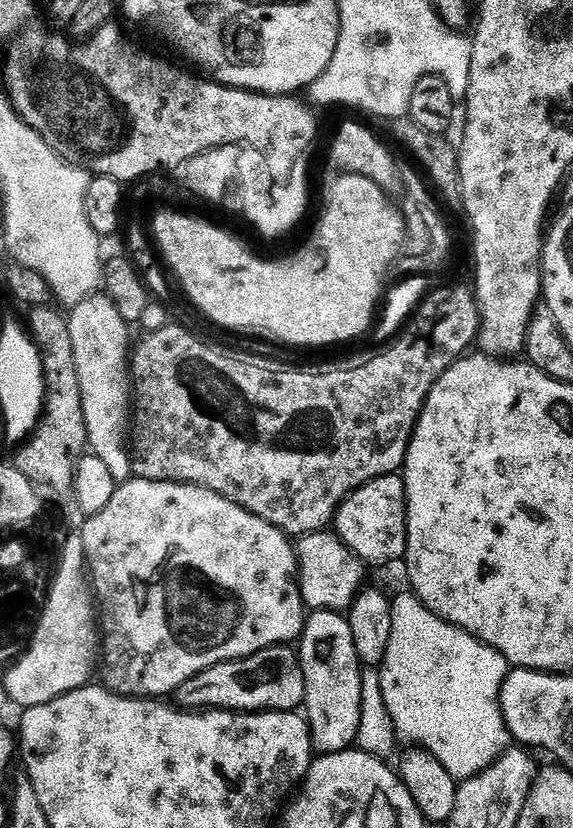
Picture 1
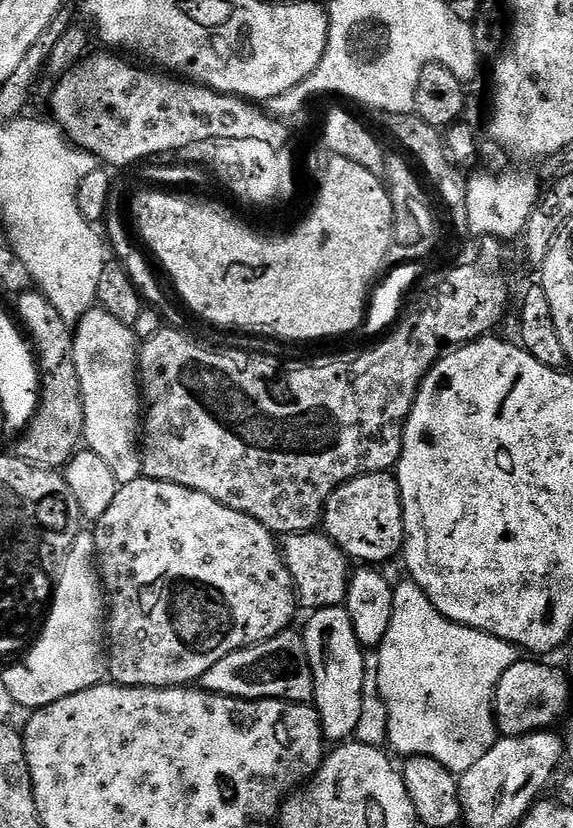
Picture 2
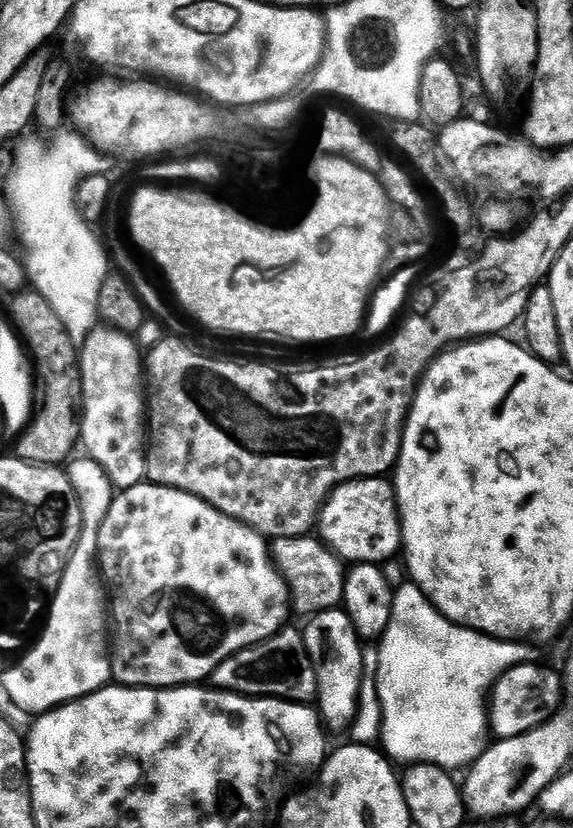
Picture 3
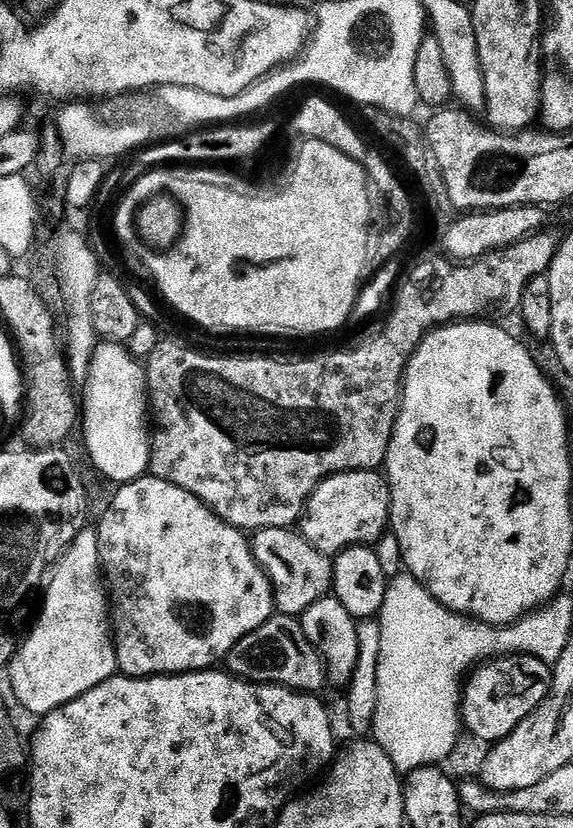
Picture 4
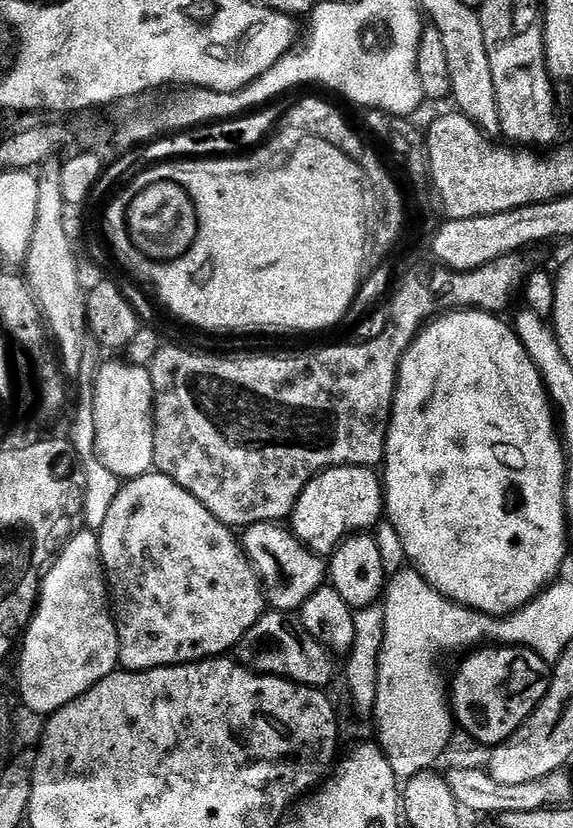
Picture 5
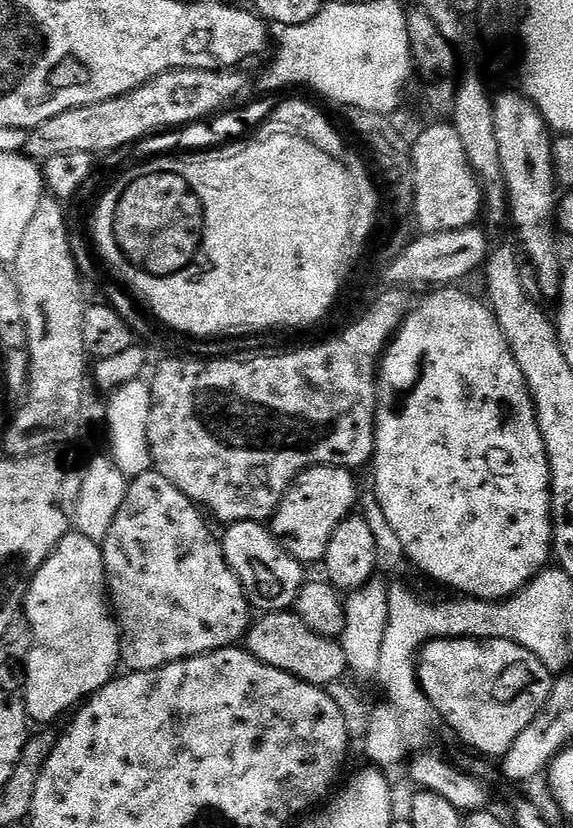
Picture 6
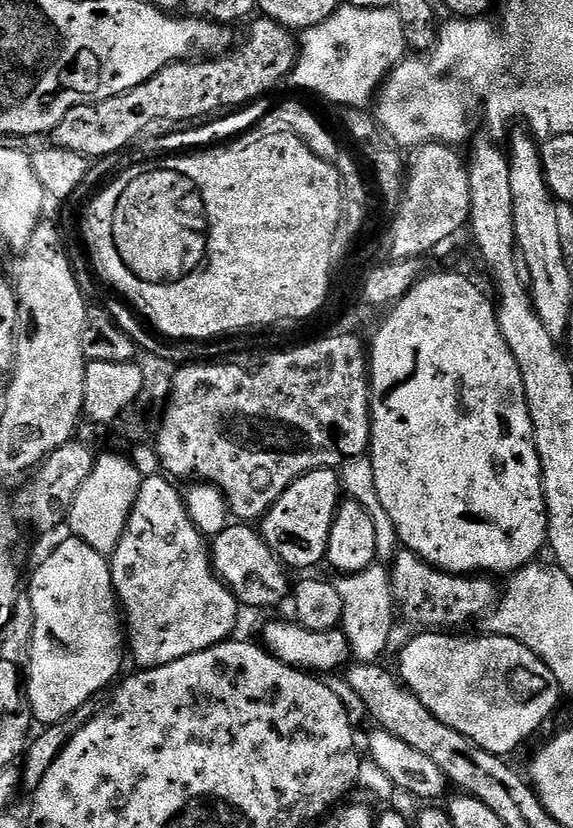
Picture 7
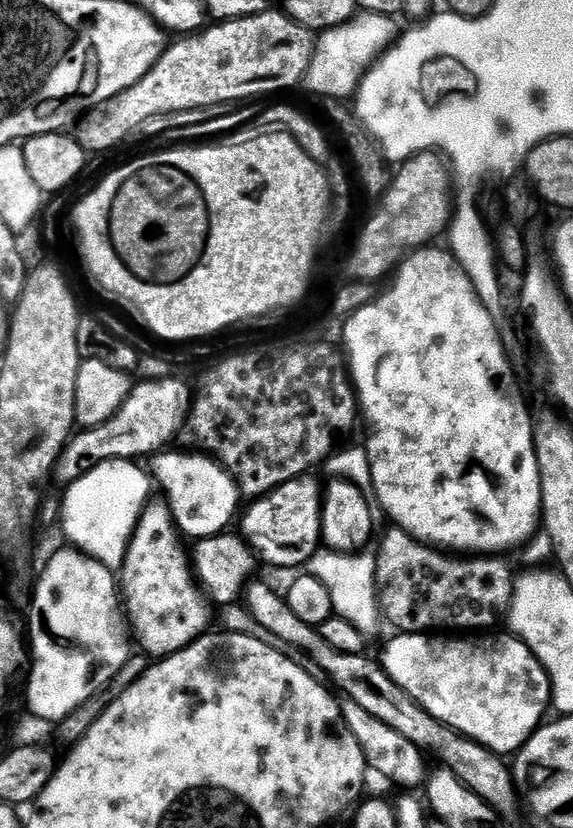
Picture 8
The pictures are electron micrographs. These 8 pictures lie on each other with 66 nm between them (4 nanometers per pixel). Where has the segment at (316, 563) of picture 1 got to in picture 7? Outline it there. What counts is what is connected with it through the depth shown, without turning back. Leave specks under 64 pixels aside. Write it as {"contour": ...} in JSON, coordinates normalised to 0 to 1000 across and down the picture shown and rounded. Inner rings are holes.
{"contour":[[[426,630],[400,632],[396,638],[368,653],[366,665],[377,694],[412,719],[421,731],[433,733],[435,729],[440,734],[475,734],[494,725],[497,728],[506,715],[501,696],[504,692],[445,636]]]}

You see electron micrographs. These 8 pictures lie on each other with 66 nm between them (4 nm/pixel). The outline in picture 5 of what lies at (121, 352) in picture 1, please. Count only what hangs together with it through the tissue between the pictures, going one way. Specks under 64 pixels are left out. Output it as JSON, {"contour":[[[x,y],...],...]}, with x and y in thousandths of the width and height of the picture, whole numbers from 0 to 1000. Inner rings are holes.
{"contour":[[[195,432],[190,440],[182,440],[176,444],[173,441],[164,454],[161,476],[164,546],[178,558],[178,563],[185,563],[185,568],[192,568],[218,581],[267,569],[267,486],[269,466],[265,450],[258,444],[241,444],[222,437],[208,440],[202,432]]]}

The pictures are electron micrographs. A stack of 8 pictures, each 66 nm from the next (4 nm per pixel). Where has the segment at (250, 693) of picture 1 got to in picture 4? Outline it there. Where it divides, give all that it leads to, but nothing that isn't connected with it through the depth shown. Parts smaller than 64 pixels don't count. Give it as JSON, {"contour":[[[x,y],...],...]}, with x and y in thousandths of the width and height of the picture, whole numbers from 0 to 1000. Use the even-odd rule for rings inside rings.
{"contour":[[[478,742],[457,756],[450,756],[450,761],[429,766],[429,771],[417,773],[398,786],[394,807],[421,821],[436,821],[442,826],[483,826],[494,831],[510,831],[517,836],[551,838],[560,835],[557,831],[569,826],[565,797],[558,793],[557,785],[541,775],[541,771],[534,771],[522,748],[513,744]]]}

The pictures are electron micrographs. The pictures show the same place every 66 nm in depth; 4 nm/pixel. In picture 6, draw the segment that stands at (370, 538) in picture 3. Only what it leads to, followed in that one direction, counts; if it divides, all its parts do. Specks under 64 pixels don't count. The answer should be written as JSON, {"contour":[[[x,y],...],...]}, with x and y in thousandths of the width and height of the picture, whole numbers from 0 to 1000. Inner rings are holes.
{"contour":[[[553,563],[524,571],[501,599],[482,615],[471,636],[483,655],[515,676],[532,684],[557,682],[571,667],[578,647],[597,629],[623,617],[630,591],[621,591],[621,580],[606,565]]]}

